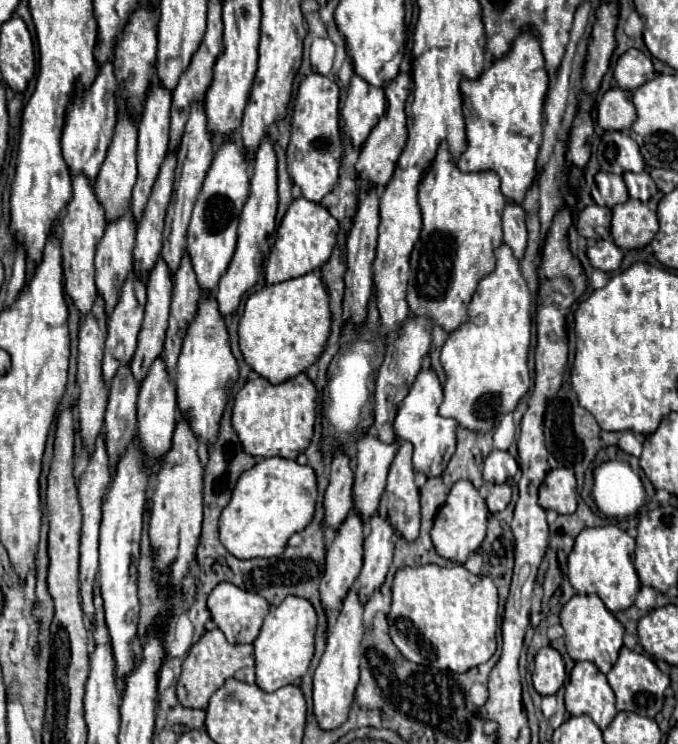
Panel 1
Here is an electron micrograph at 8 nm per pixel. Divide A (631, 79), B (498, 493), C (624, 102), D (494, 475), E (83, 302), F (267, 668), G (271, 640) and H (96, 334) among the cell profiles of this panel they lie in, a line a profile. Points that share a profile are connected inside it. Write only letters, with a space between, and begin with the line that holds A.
A
B
C
D
E
F G
H

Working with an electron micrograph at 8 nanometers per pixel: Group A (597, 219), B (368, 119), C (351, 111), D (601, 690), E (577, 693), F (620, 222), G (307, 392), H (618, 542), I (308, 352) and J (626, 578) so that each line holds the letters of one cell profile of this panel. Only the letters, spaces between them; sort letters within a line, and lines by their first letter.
A
B C
D E
F
G
H J
I

